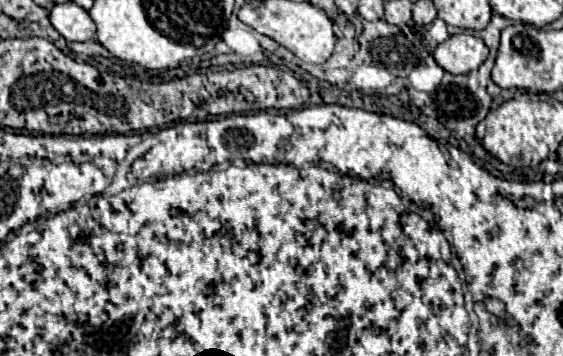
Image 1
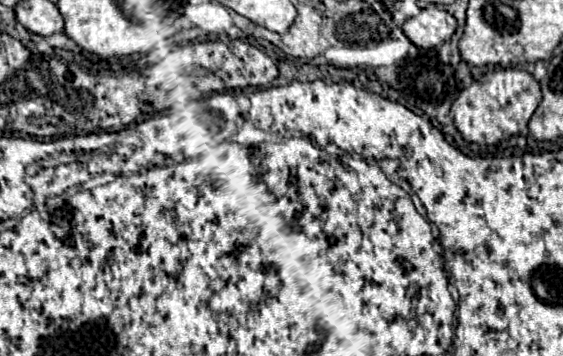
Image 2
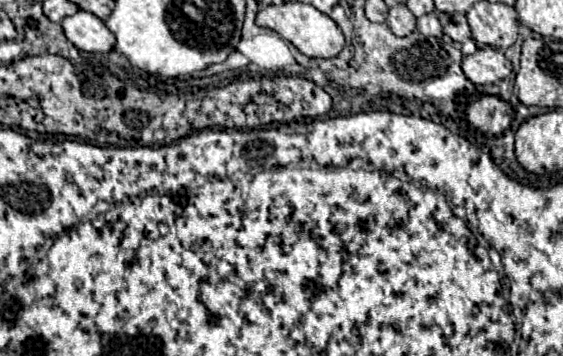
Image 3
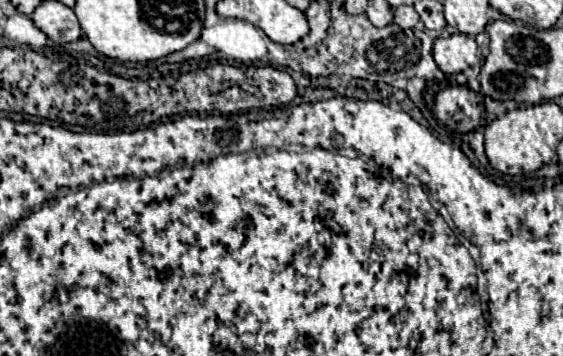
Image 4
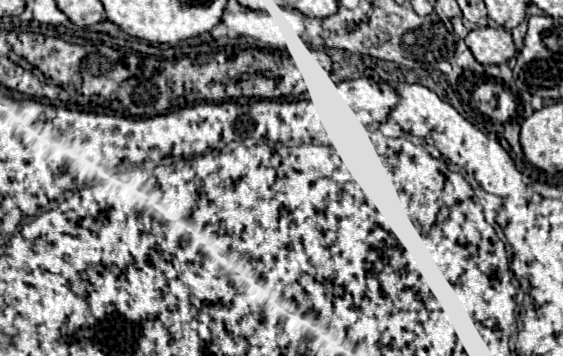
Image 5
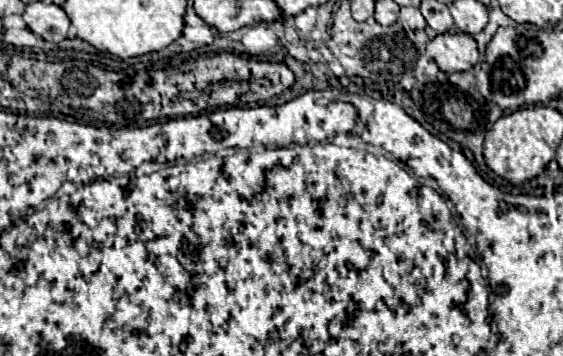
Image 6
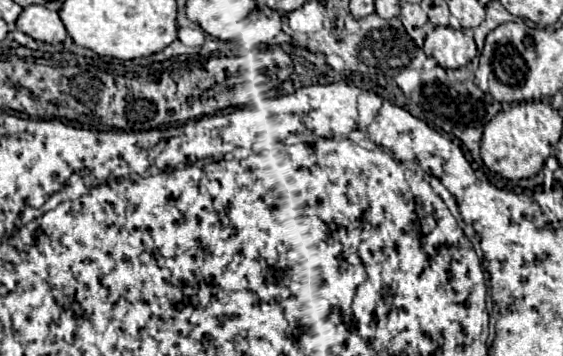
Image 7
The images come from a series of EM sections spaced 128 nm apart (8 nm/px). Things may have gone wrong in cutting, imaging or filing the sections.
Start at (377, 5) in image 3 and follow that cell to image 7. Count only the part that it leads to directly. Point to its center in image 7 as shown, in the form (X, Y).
(362, 3)

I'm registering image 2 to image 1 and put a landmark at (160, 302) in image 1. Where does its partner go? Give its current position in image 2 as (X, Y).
(143, 299)

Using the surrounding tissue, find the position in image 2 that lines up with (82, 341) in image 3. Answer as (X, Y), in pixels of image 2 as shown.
(30, 325)

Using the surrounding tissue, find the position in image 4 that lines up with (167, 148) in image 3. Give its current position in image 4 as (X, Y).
(140, 134)

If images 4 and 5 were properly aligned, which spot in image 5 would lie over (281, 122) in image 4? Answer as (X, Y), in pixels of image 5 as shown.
(299, 117)

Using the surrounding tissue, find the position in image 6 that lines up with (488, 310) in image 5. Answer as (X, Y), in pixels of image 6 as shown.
(460, 320)

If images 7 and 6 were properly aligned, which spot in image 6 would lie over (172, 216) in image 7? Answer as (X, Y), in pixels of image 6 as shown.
(170, 211)

